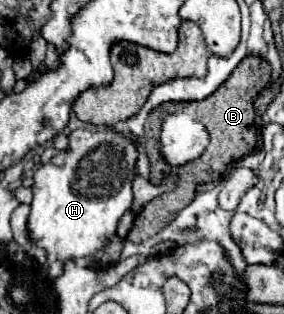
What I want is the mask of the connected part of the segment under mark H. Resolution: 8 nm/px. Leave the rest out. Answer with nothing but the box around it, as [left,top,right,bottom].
[29,128,139,276]

